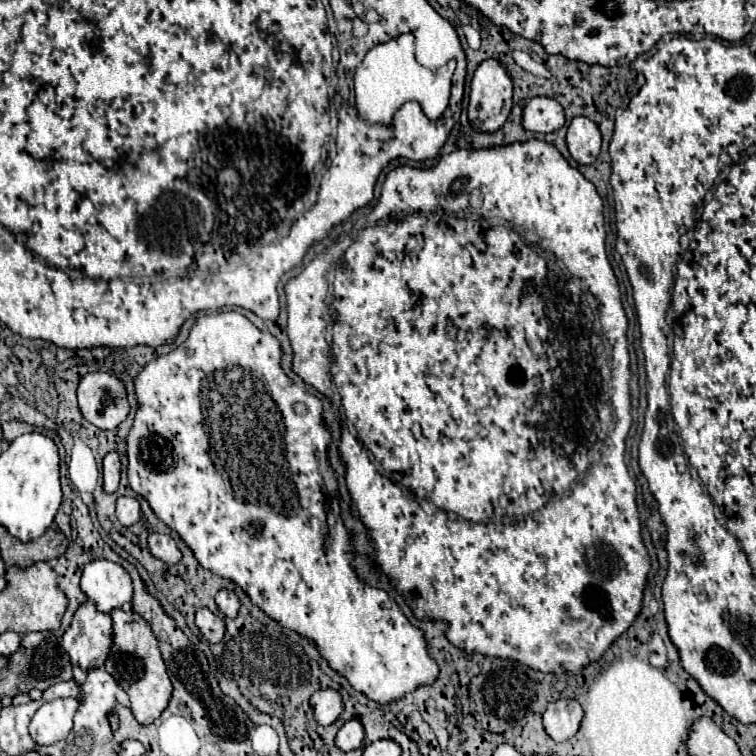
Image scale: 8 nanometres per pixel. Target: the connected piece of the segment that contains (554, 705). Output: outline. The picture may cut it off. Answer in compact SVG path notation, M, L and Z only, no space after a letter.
M555 700L547 704L547 710L543 714L543 726L545 732L557 740L565 742L579 730L579 724L583 720L583 708L577 700Z

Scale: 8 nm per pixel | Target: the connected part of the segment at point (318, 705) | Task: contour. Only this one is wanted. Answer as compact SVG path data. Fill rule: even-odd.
M319 690L311 696L311 708L317 724L329 726L337 720L337 716L343 712L343 702L339 692L335 690Z

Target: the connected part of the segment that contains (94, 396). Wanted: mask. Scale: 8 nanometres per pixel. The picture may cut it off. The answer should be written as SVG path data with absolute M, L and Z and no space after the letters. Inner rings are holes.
M107 372L83 376L77 388L77 400L83 418L101 430L117 428L129 412L123 382Z

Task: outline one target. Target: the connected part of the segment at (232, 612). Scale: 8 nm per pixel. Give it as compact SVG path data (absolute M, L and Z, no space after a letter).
M221 590L217 594L215 602L217 602L217 608L219 608L219 612L223 616L227 616L227 618L235 618L237 616L237 612L239 612L239 598L233 592Z

